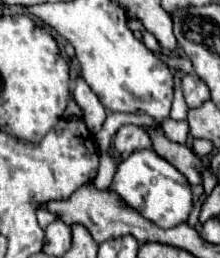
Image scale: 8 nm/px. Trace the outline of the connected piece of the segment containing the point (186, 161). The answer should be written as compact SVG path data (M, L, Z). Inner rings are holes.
M145 127L145 131L149 133L151 143L153 143L153 151L155 151L159 157L163 157L163 159L169 161L173 167L177 167L177 169L187 177L187 181L189 181L191 185L199 185L199 183L201 183L199 171L203 169L203 163L201 163L201 159L193 153L191 147L169 141L169 139L163 135L163 129L161 129L161 127Z

